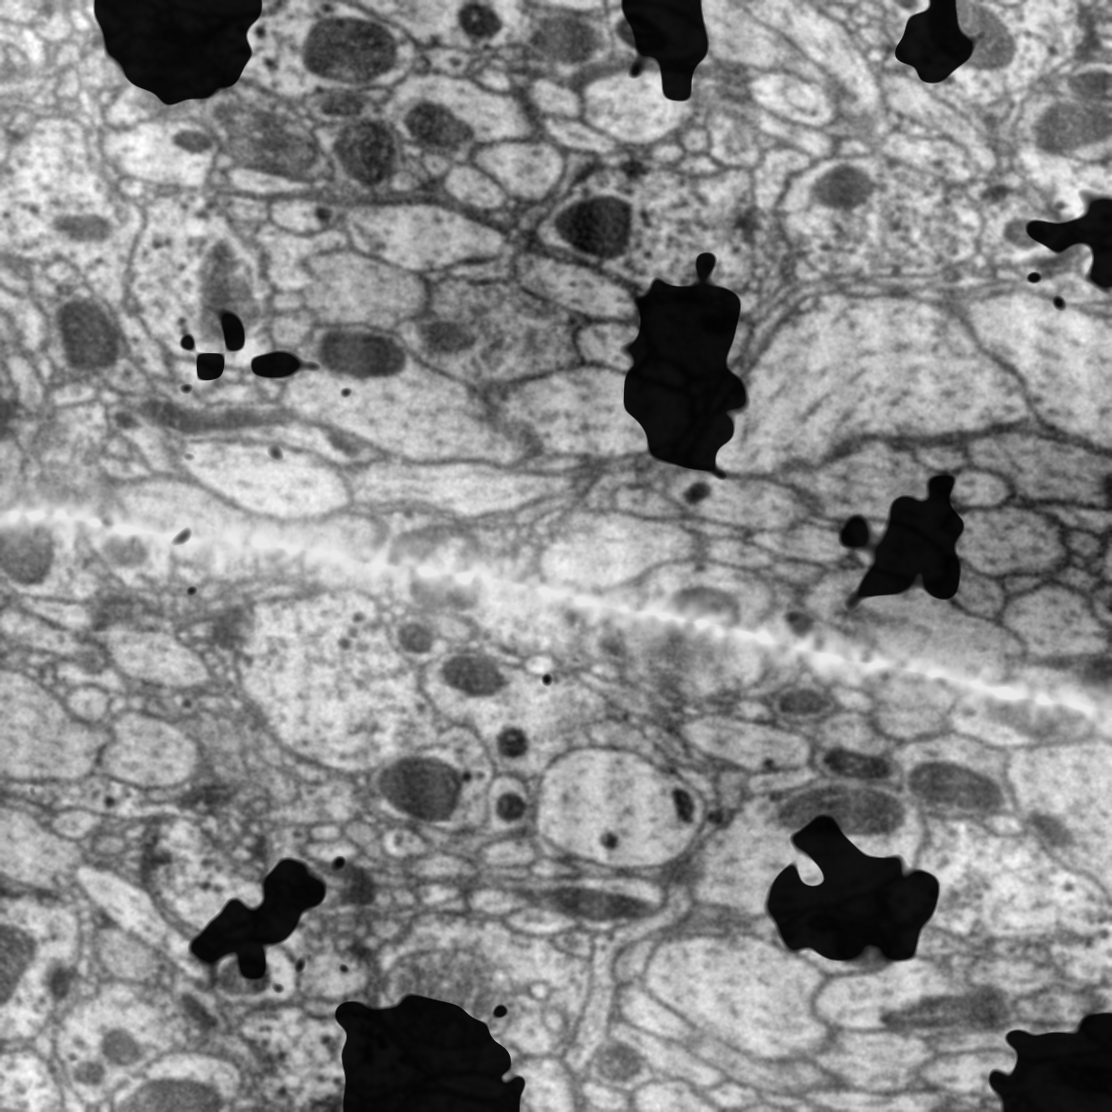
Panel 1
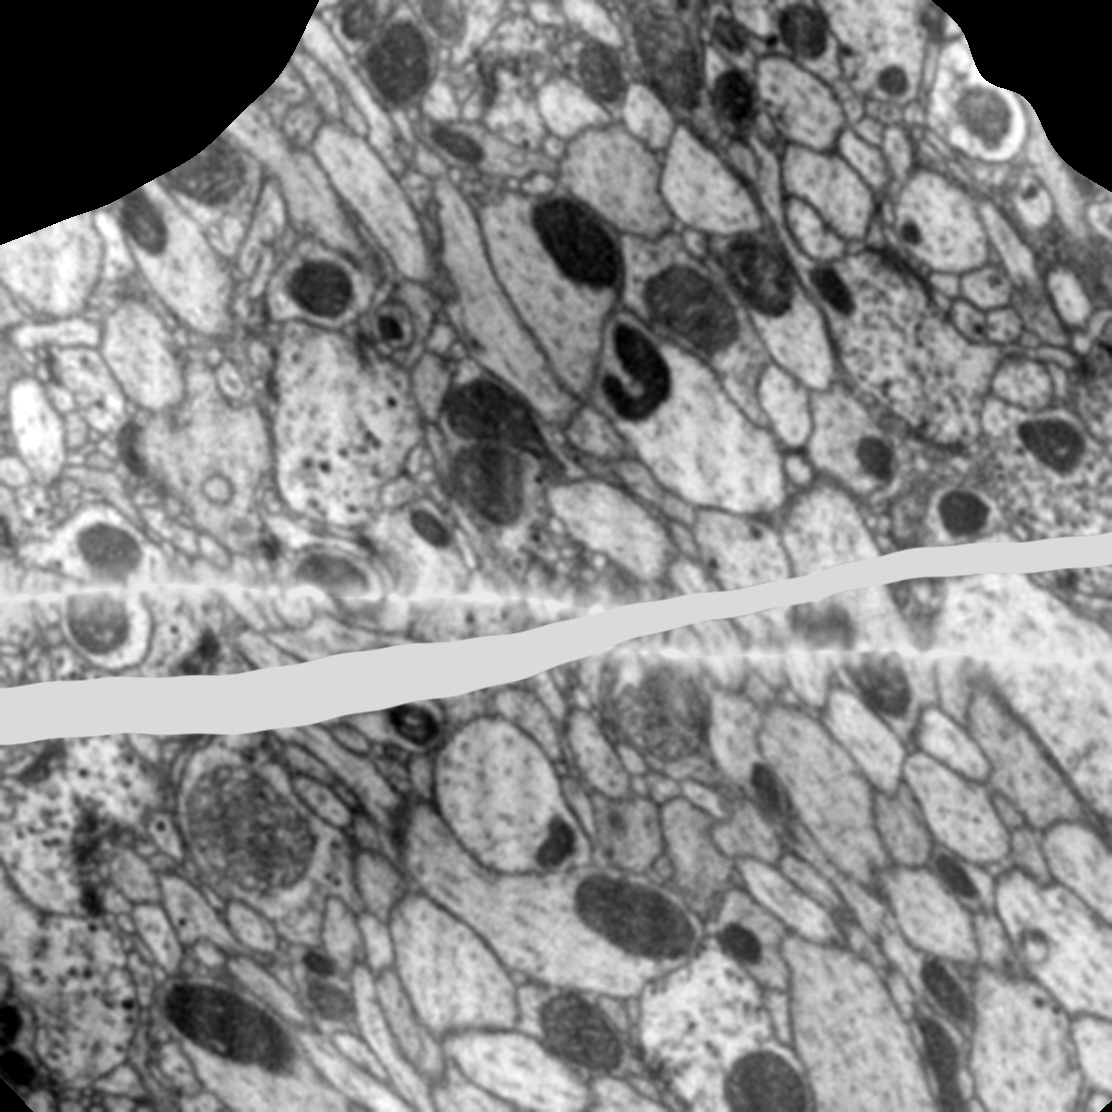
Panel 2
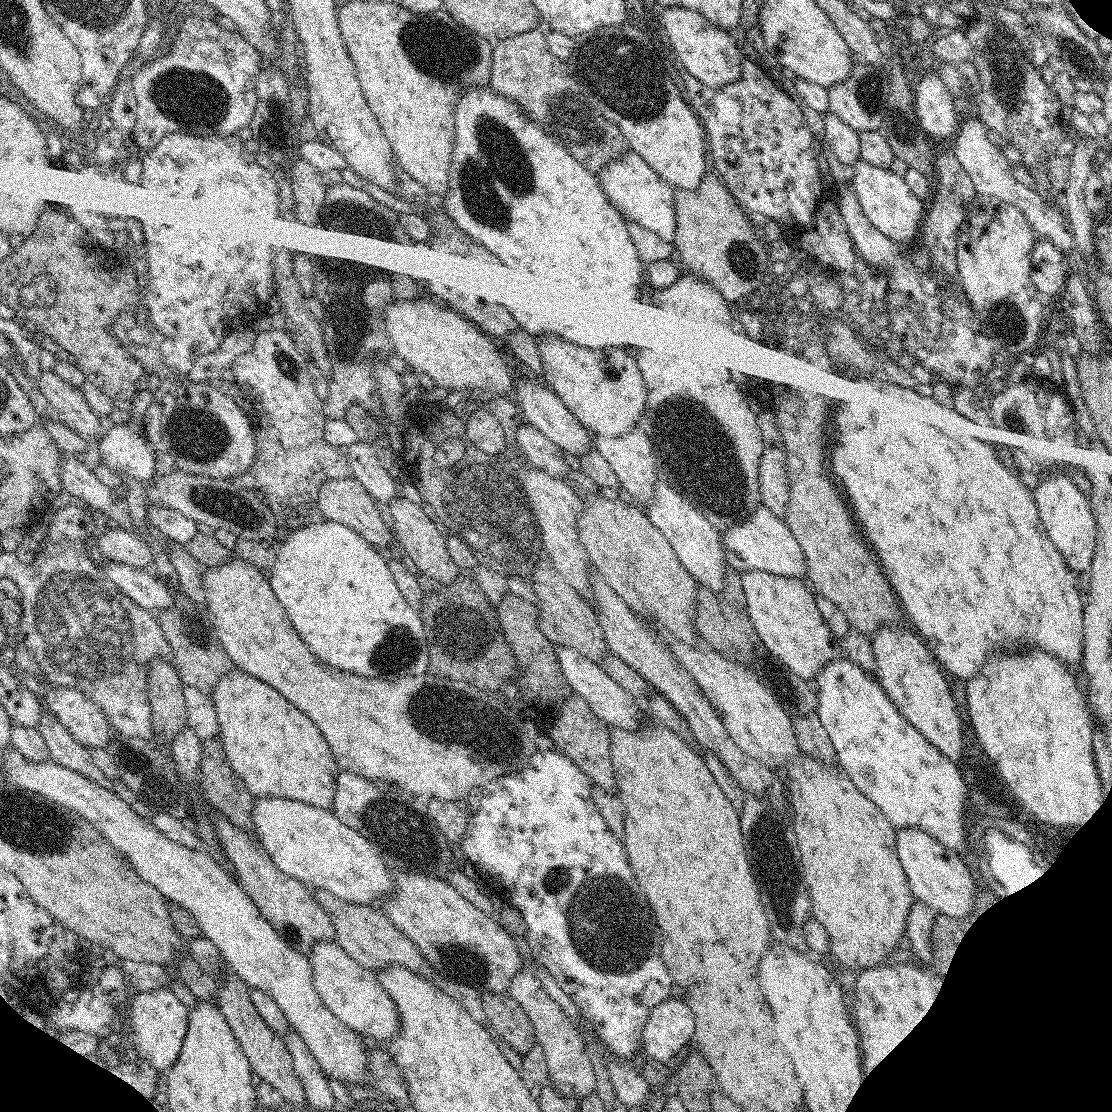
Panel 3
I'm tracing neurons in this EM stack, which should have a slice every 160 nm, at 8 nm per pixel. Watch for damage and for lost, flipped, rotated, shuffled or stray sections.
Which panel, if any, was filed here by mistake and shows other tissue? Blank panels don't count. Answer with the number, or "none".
none

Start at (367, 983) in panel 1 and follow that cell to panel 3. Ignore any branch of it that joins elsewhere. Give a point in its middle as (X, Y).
(32, 479)

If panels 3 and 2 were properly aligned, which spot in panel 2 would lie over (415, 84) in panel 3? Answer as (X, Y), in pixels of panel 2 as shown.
(539, 256)

